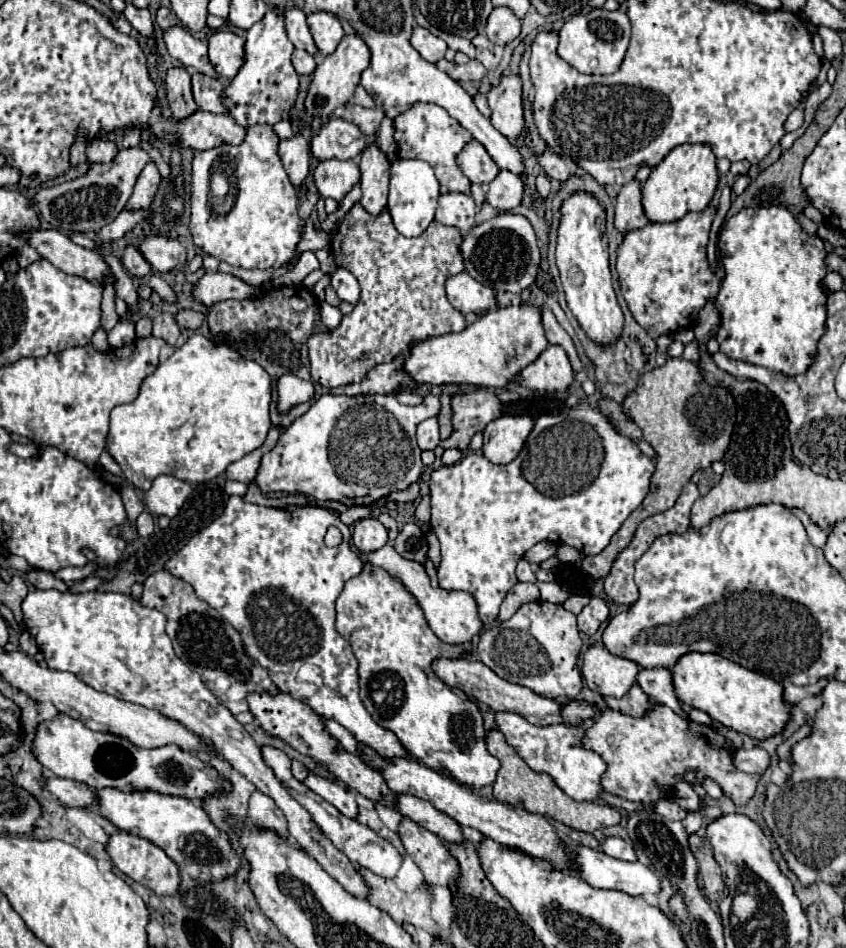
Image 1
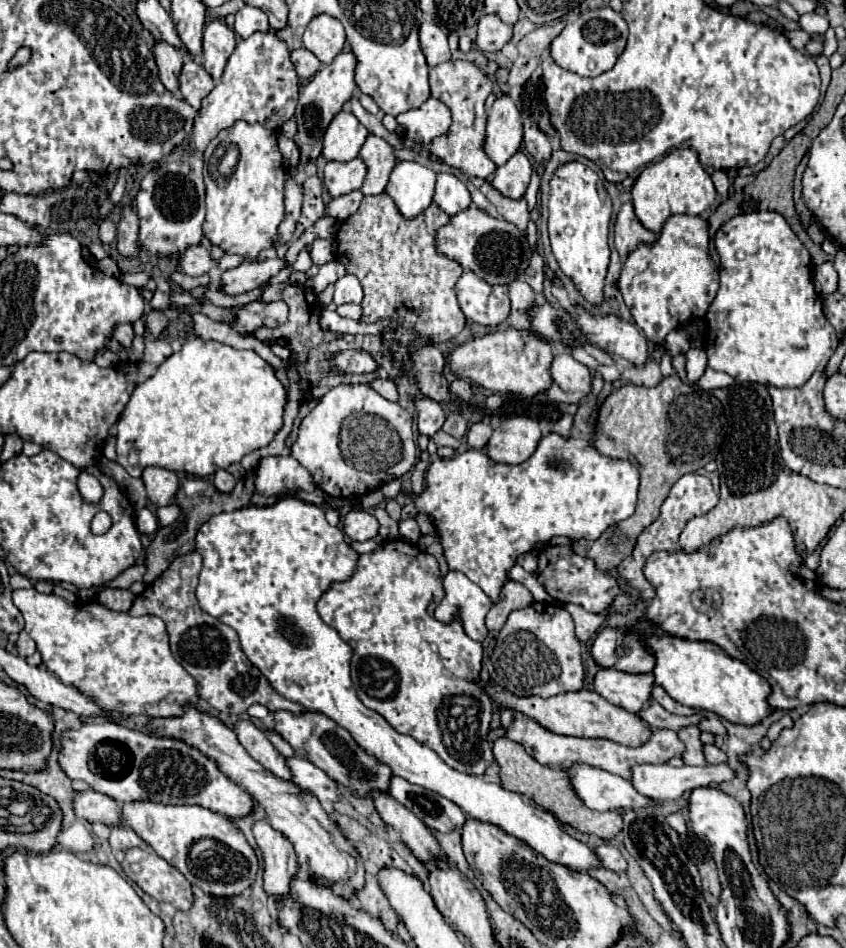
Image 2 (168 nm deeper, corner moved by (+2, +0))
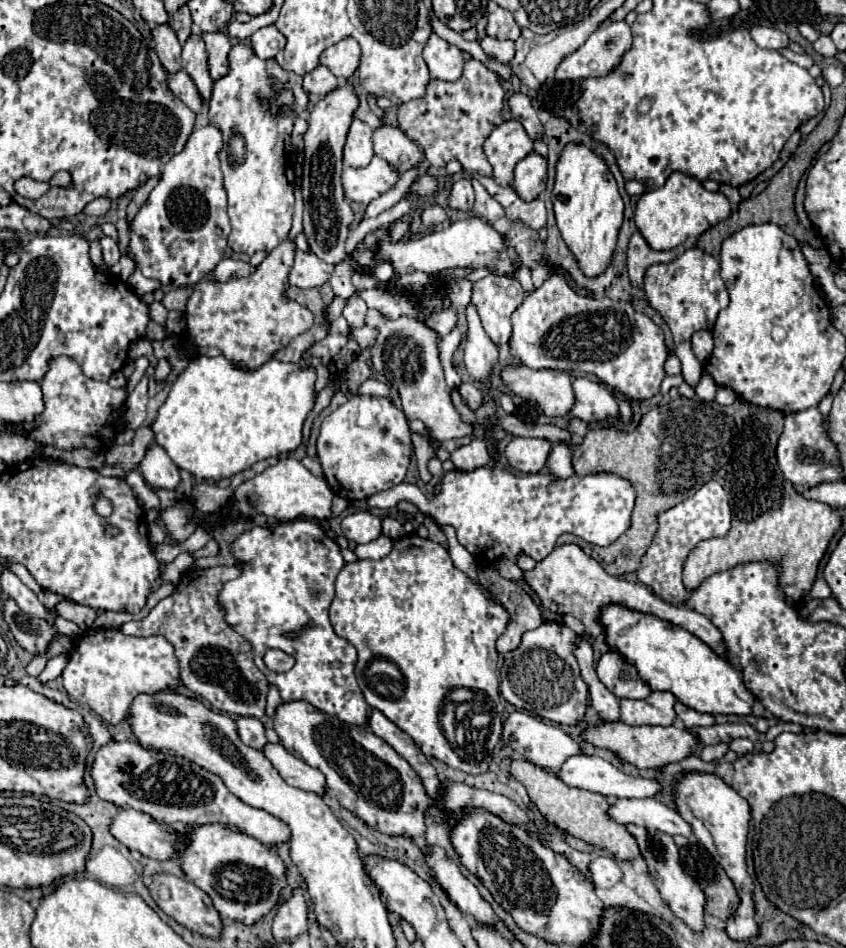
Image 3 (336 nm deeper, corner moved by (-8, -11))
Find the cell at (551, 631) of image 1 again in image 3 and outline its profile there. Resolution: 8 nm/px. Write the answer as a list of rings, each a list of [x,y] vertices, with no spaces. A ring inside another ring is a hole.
[[[543,622],[539,628],[527,632],[523,636],[521,646],[503,656],[505,658],[503,668],[501,668],[501,694],[503,694],[503,698],[509,704],[513,704],[517,710],[523,710],[531,716],[545,718],[555,724],[569,724],[569,726],[579,724],[585,716],[585,710],[587,710],[589,692],[587,692],[587,684],[579,676],[579,664],[575,664],[573,640],[575,640],[575,632],[561,622]]]

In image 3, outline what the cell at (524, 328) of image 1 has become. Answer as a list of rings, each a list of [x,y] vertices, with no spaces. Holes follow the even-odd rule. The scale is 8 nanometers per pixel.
[[[511,366],[503,370],[509,392],[523,400],[533,400],[547,416],[567,416],[575,404],[571,376],[561,370],[531,370]]]

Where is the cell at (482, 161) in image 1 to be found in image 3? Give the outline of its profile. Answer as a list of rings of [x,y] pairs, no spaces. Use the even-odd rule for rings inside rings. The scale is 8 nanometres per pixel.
[[[469,58],[465,62],[463,76],[457,82],[439,82],[429,80],[427,92],[419,100],[411,100],[397,106],[399,128],[417,142],[429,164],[443,168],[449,160],[457,158],[467,172],[491,174],[491,164],[483,152],[483,142],[495,126],[499,126],[503,110],[503,88],[497,80],[497,74],[491,72],[483,62]]]

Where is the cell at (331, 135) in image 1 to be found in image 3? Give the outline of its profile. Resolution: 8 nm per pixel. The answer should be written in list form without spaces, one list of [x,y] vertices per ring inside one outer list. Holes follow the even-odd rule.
[[[353,118],[353,124],[347,134],[343,162],[345,166],[363,168],[373,158],[373,130],[363,124],[359,118]]]

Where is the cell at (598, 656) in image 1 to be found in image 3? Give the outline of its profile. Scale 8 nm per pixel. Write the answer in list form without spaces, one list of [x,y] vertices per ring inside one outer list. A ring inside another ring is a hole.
[[[651,692],[647,700],[619,700],[621,722],[629,726],[671,726],[677,718],[675,702],[677,698],[671,692]]]

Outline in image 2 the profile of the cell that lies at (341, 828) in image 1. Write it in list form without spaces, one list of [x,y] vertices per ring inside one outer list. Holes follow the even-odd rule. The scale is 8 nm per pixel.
[[[239,721],[233,725],[239,743],[245,747],[245,751],[259,761],[265,769],[269,769],[275,777],[291,781],[293,773],[285,761],[285,757],[273,747],[273,743],[265,737],[263,731],[259,731],[251,721]]]

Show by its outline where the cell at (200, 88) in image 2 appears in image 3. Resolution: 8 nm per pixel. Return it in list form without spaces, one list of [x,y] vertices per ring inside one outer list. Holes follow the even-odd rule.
[[[179,70],[175,74],[169,74],[169,88],[193,112],[203,110],[203,100],[199,100],[199,92],[195,92],[195,84],[191,84],[191,78],[187,76],[187,72]]]

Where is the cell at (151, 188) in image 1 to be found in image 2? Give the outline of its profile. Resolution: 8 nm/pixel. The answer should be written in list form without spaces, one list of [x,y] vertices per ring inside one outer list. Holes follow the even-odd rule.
[[[103,221],[101,227],[99,227],[99,239],[101,239],[105,245],[109,245],[109,243],[115,241],[115,235],[117,235],[117,223],[113,223],[113,221]]]

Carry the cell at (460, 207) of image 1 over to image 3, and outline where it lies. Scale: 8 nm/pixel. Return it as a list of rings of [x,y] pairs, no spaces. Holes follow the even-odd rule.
[[[467,178],[457,180],[453,184],[451,196],[449,196],[449,208],[463,210],[463,212],[471,212],[473,210],[473,202],[475,202],[475,194],[473,194],[471,180],[467,180]]]

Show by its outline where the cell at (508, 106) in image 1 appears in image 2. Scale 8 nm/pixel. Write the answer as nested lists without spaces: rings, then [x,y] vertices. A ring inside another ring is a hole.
[[[501,95],[495,99],[487,115],[485,151],[495,161],[495,165],[503,165],[521,147],[521,141],[523,141],[521,111],[509,95]]]

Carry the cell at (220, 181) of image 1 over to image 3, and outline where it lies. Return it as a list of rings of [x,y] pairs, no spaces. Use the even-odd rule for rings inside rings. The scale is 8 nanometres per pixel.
[[[235,44],[229,52],[229,72],[221,76],[213,84],[213,96],[209,102],[209,122],[217,126],[223,134],[223,148],[219,152],[221,170],[225,176],[225,190],[229,196],[229,220],[231,220],[231,234],[229,246],[235,252],[243,252],[253,256],[259,250],[271,252],[291,228],[293,216],[293,164],[295,164],[295,150],[291,146],[291,130],[295,118],[307,110],[309,96],[301,86],[303,76],[295,72],[283,70],[277,60],[261,60],[253,52],[251,44]],[[289,90],[293,94],[293,106],[275,106],[275,100],[281,92]]]

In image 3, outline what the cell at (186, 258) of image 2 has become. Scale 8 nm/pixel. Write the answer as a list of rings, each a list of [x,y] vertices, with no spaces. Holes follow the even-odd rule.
[[[223,258],[217,268],[213,270],[213,276],[217,280],[229,280],[229,278],[241,278],[241,276],[249,276],[251,272],[255,272],[255,266],[251,266],[249,262],[243,260],[233,260],[233,258]]]

